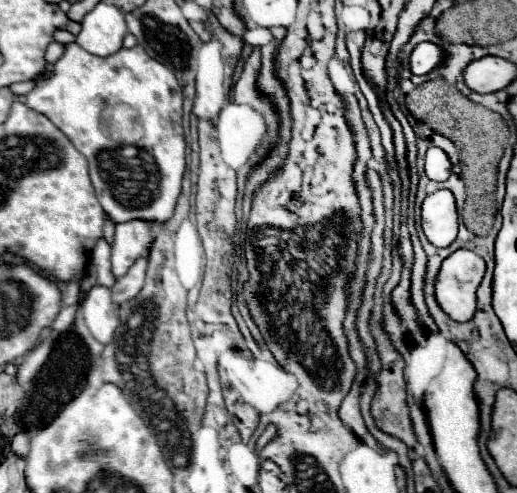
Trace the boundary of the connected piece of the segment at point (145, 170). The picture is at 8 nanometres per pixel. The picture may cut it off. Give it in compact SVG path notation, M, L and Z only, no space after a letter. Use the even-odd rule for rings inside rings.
M75 42L65 44L65 52L53 64L51 76L41 78L25 98L27 98L25 104L29 108L45 114L71 140L71 144L87 158L89 178L93 182L95 194L113 224L121 224L129 220L165 224L173 216L175 202L181 192L181 178L185 172L185 136L183 136L183 124L181 124L183 96L181 96L181 86L175 80L173 72L161 62L153 60L143 50L143 46L137 44L133 48L121 48L109 58L99 58L99 56L89 54ZM113 104L127 104L139 112L145 134L143 138L139 138L137 142L129 146L135 146L143 152L115 152L115 148L121 148L125 144L115 142L101 130L101 112L105 106L113 106Z

